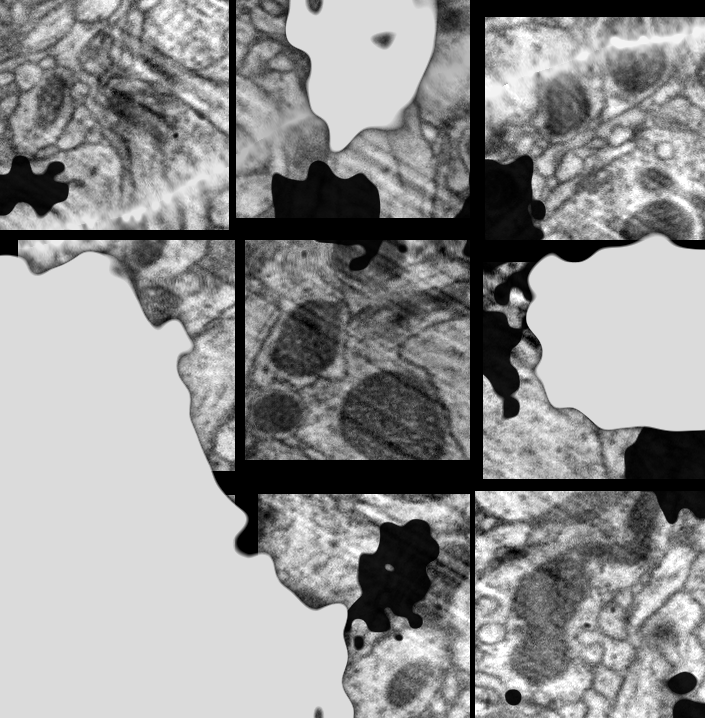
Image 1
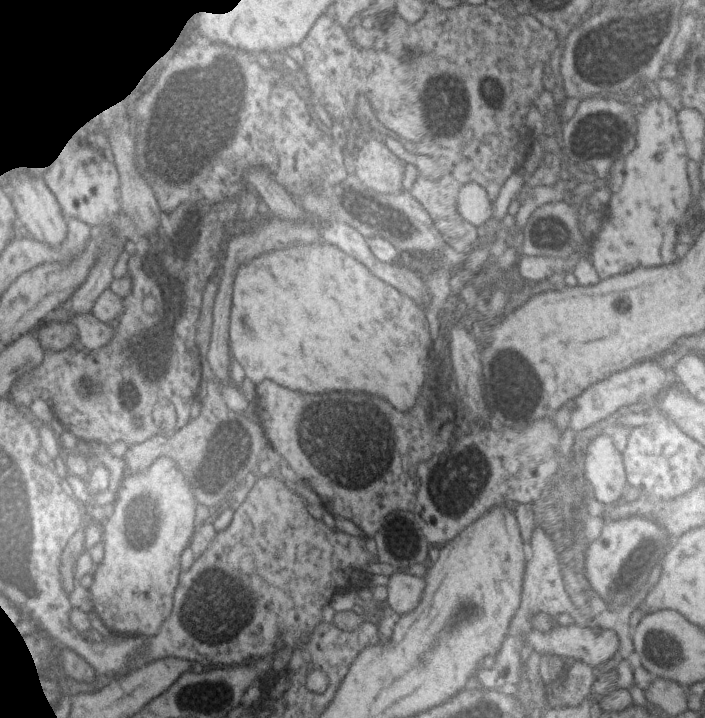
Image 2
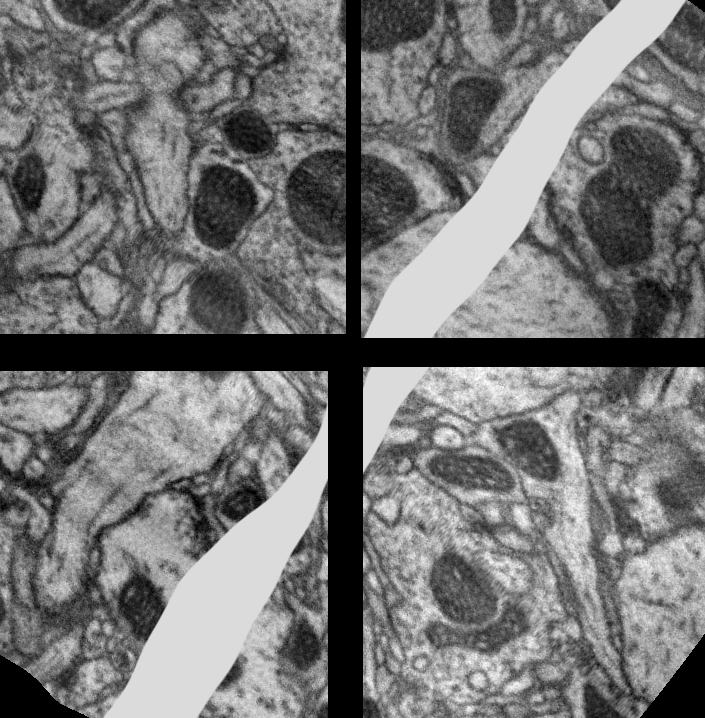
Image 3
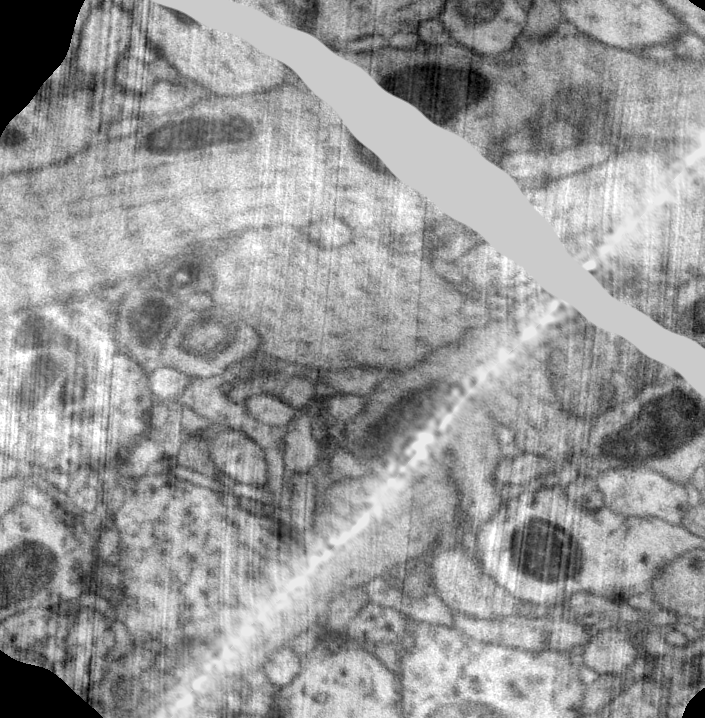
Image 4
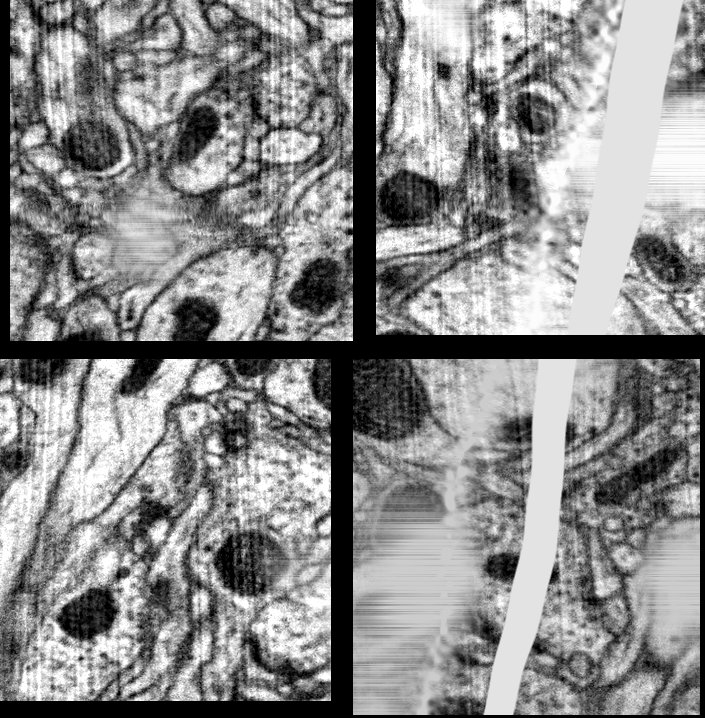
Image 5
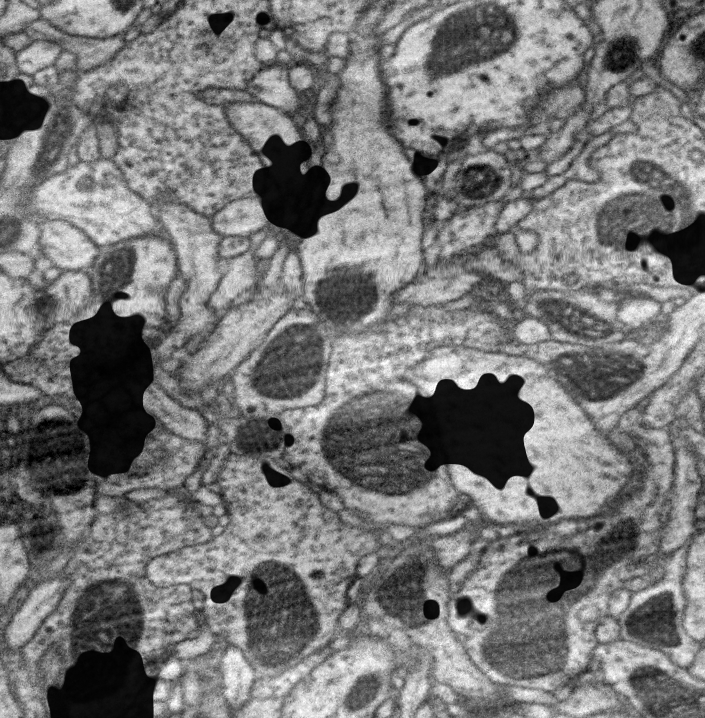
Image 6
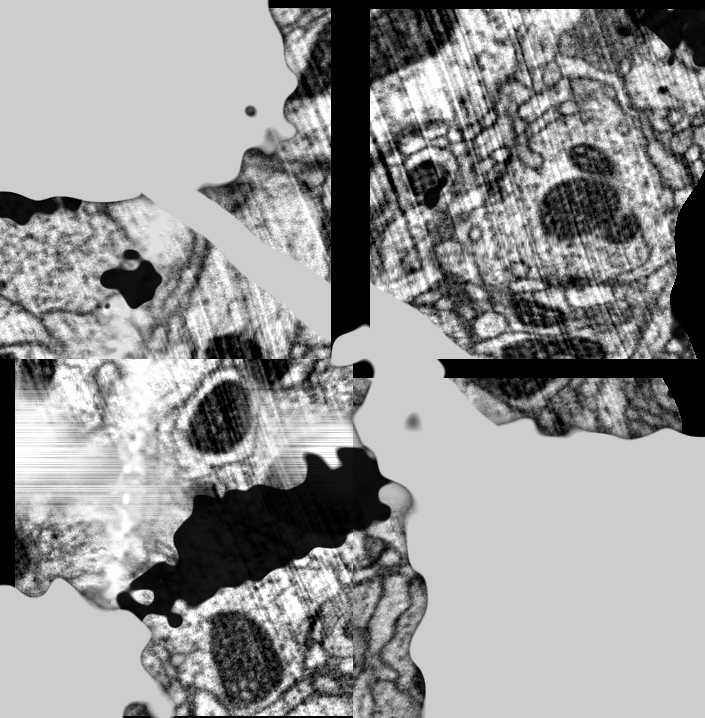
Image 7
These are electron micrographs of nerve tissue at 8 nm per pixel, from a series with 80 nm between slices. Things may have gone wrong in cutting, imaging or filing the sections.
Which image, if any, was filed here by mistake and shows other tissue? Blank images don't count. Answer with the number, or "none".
4

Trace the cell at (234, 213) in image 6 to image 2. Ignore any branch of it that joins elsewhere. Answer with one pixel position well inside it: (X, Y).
(603, 465)

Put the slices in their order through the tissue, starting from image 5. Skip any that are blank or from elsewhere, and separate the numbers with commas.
5, 2, 1, 3, 6, 7

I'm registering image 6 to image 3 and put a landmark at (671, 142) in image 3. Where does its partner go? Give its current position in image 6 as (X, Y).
(537, 679)

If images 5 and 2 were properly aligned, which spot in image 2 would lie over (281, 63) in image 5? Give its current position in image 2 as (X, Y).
(689, 452)

